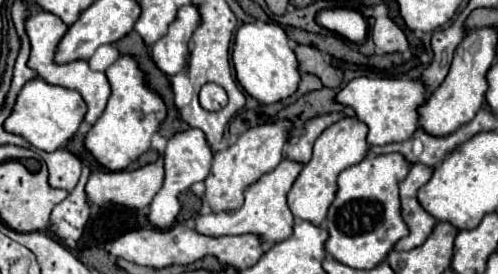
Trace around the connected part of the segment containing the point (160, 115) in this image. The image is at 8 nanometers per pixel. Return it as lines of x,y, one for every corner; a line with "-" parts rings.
121,56
105,70
105,76
111,84
111,98
107,102
105,112
87,132
85,148
97,158
101,166
115,172
125,170
129,162
137,160
143,152
149,150
151,136
159,130
161,122
165,120
167,108
163,98
147,84
145,72
139,68
139,62
133,56

